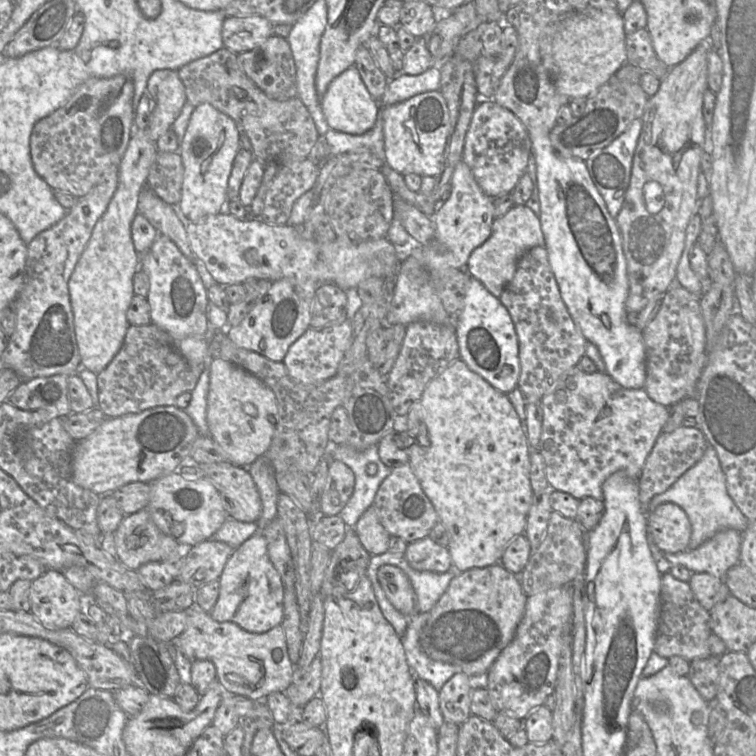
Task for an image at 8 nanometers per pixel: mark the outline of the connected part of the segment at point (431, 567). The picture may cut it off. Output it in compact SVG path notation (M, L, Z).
M428 536L409 543L404 557L410 567L417 571L445 573L453 569L448 549L437 544Z

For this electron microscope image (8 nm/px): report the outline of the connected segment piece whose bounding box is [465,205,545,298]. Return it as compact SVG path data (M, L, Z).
M513 205L504 215L493 220L490 237L472 251L465 270L479 280L492 295L499 298L512 280L519 258L532 247L541 245L545 246L545 240L538 216L526 205Z

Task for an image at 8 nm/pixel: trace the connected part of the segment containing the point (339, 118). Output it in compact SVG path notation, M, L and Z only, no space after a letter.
M354 65L329 84L321 98L321 106L330 129L351 135L362 135L369 131L375 125L381 107L368 92Z

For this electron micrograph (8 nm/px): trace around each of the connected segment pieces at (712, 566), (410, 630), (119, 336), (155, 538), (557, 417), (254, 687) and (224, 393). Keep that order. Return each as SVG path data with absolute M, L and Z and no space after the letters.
M724 529L695 549L663 554L672 565L683 565L693 573L710 570L723 580L728 569L739 563L741 540L742 532Z
M429 612L414 613L410 616L405 635L401 641L407 663L415 678L427 681L439 691L453 675L461 672L461 670L454 665L429 658L421 649L419 636L428 615Z
M134 129L126 152L119 165L117 188L104 214L96 222L90 239L80 255L68 281L68 291L73 312L74 331L81 358L81 368L99 374L112 361L120 350L130 325L126 312L134 296L133 276L141 270L141 254L135 248L131 236L131 224L137 213L138 196L147 184L147 177L158 149L156 142L147 134L146 129Z
M147 509L125 516L114 534L117 559L135 571L148 562L175 562L184 558L192 548L192 546L179 544L174 537L161 532Z
M578 366L565 371L552 390L541 399L542 430L538 450L545 464L545 474L551 490L565 492L581 500L592 497L603 501L602 484L614 472L624 471L638 480L647 456L651 452L668 418L668 408L654 402L644 388L627 389L606 372L586 373Z
M198 605L187 610L186 627L174 644L190 661L210 660L217 672L217 681L225 692L253 700L265 700L273 692L284 692L294 681L294 664L291 662L286 636L281 625L265 633L252 633L234 622L218 622Z
M221 358L212 359L209 365L210 381L206 421L210 437L222 448L234 465L247 468L269 449L276 426L278 405L274 392L261 379L240 366Z

